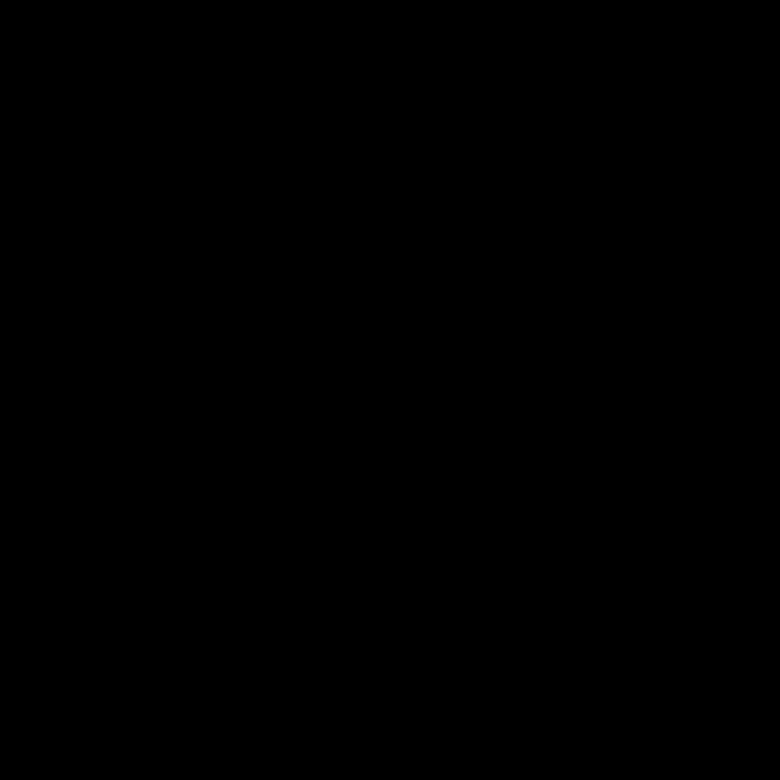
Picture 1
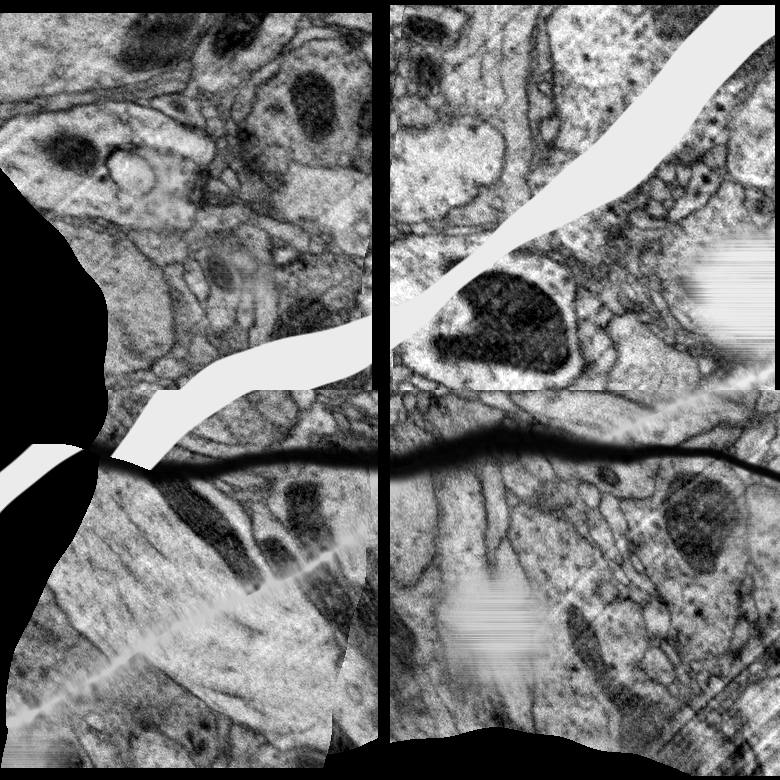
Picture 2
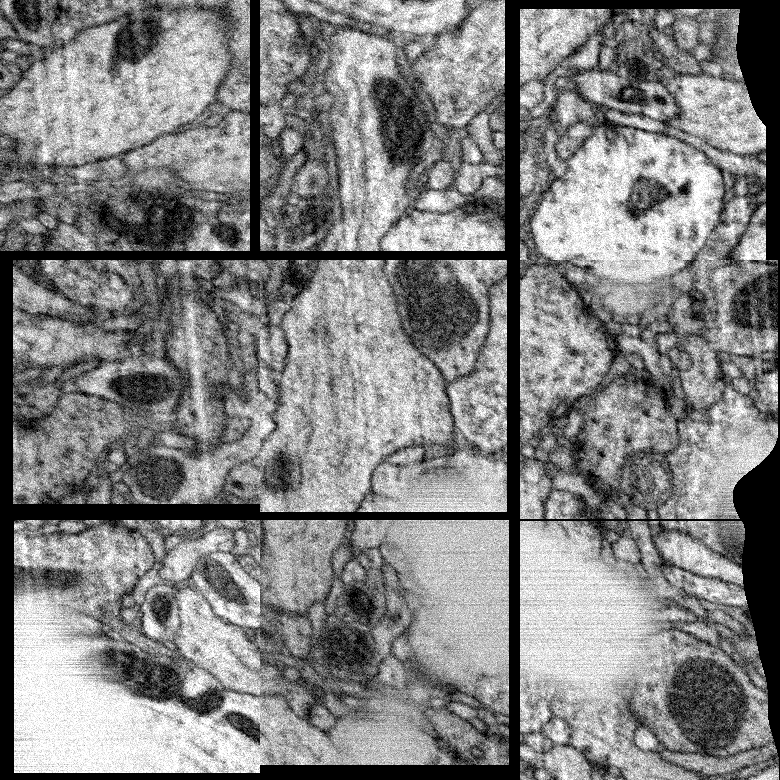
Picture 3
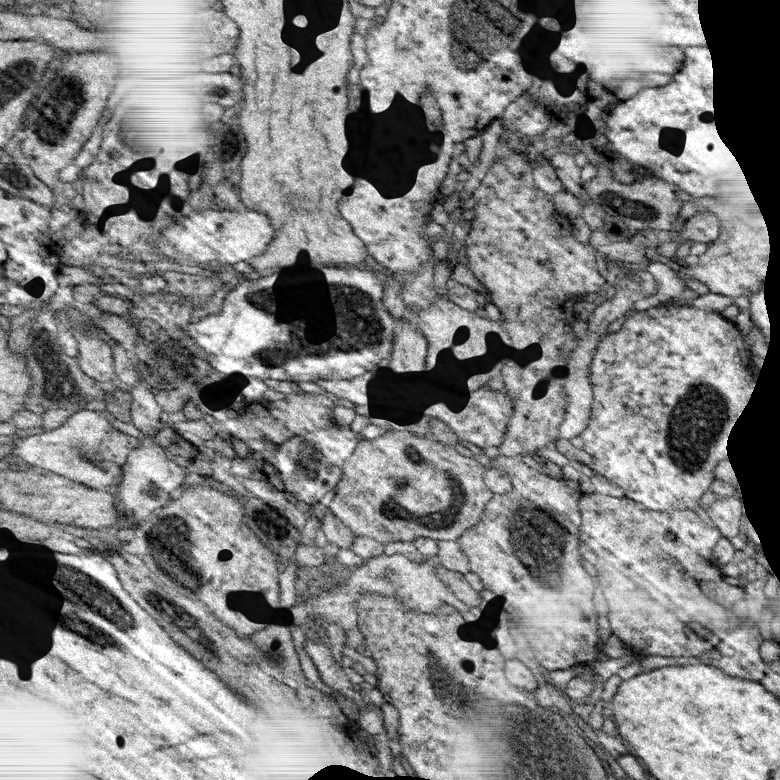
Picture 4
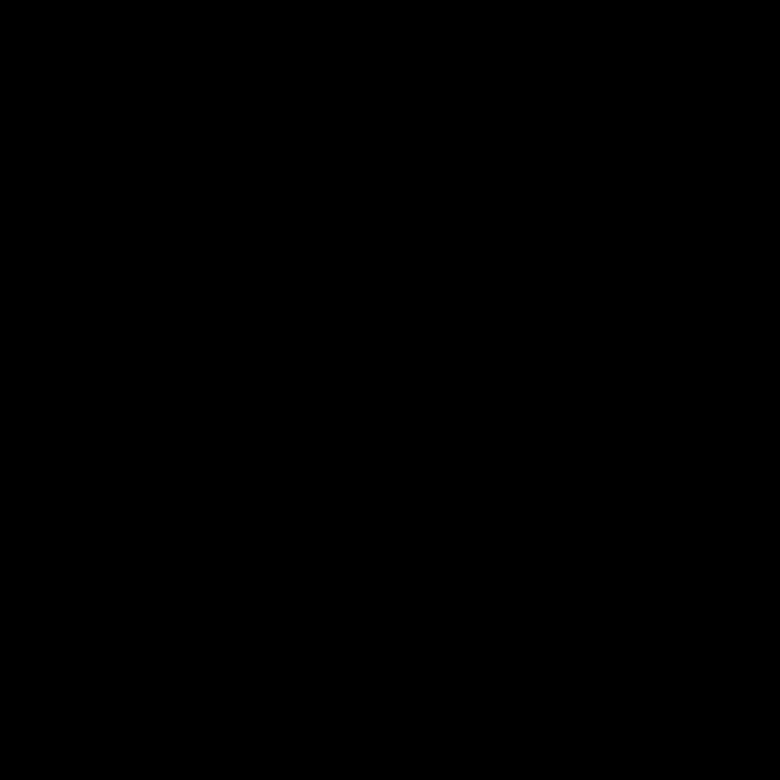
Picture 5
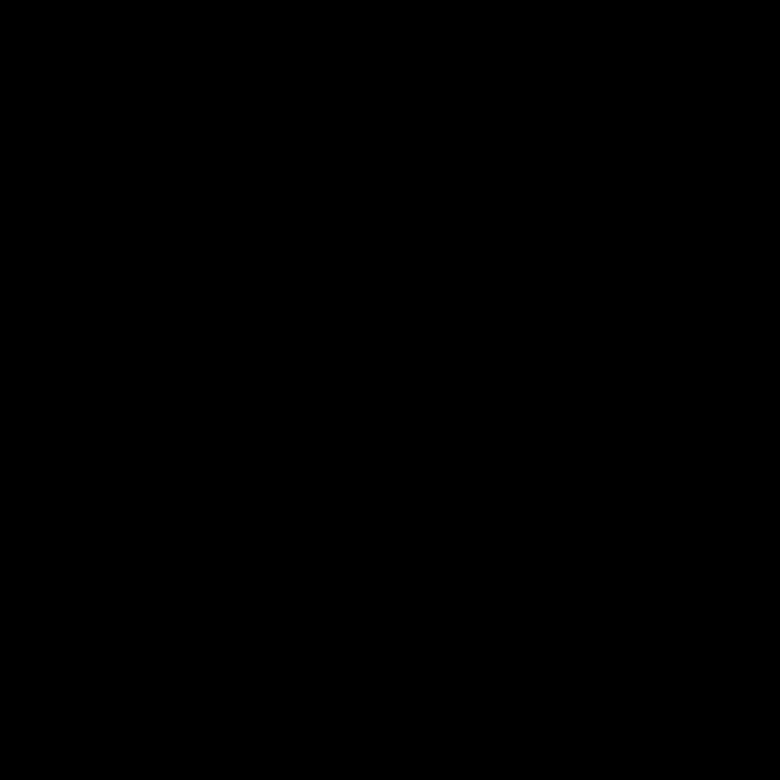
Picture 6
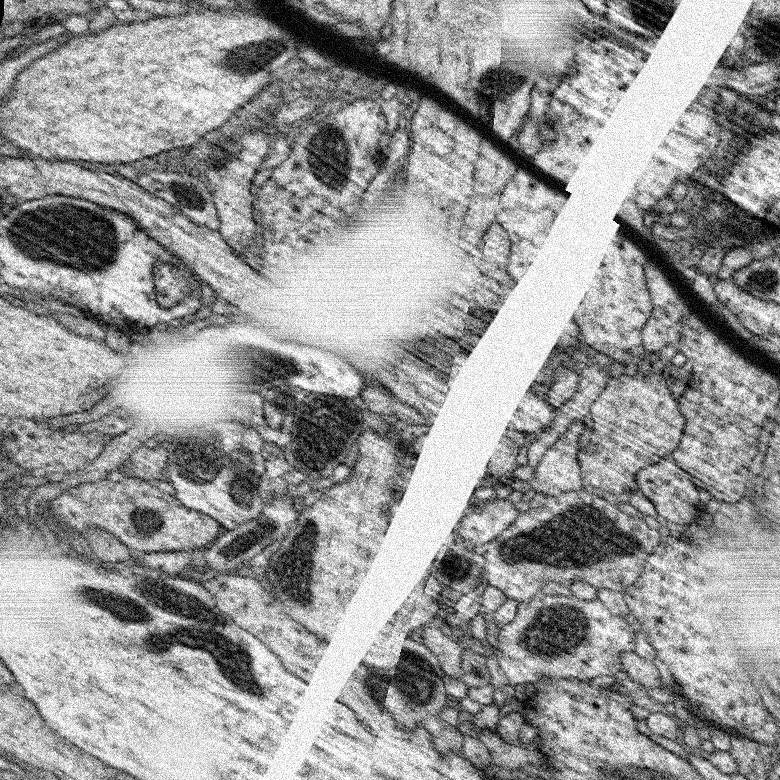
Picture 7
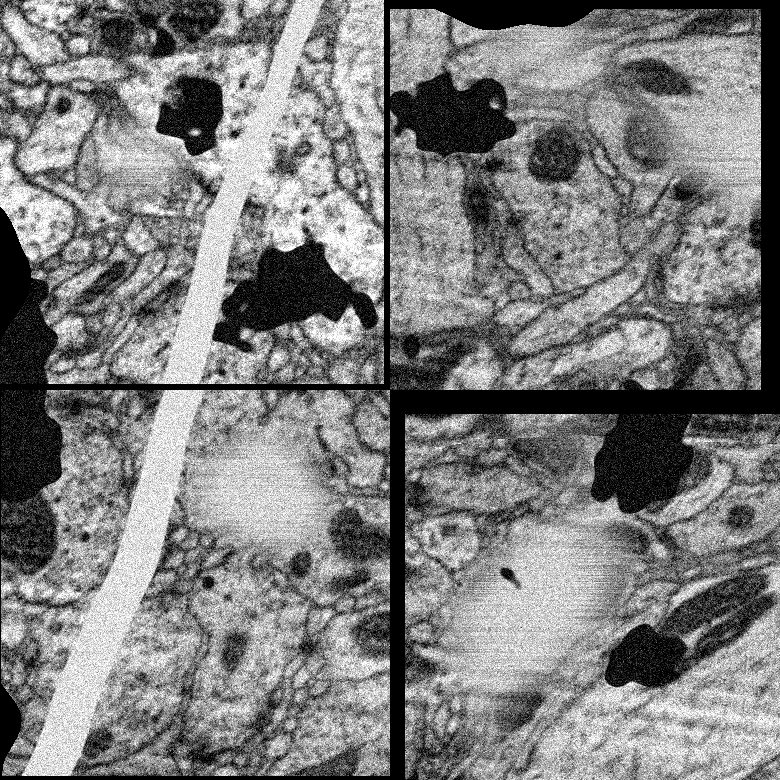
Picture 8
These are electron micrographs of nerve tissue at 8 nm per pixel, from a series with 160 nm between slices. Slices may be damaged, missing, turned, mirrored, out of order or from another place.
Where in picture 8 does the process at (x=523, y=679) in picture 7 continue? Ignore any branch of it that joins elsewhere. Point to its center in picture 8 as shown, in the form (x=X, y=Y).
(x=353, y=646)

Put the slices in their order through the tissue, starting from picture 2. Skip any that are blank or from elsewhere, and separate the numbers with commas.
2, 4, 8, 7, 3

